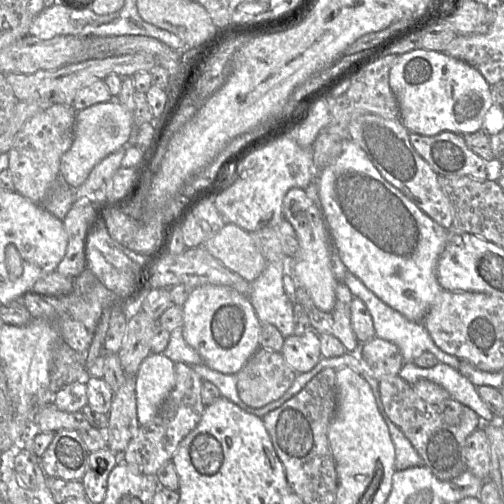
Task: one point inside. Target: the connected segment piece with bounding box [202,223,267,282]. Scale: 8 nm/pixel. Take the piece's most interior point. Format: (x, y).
(231, 245)

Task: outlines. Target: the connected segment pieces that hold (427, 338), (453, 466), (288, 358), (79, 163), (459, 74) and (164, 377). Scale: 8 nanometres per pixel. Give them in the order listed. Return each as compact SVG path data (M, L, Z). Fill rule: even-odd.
M347 271L340 283L345 284L354 297L359 298L364 302L373 319L376 336L397 345L403 356L404 363L412 363L415 358L427 352L435 355L441 363L446 363L457 369L461 359L439 349L422 323L415 323L388 306L349 271Z
M399 376L383 378L378 383L386 414L411 442L423 465L442 481L451 481L466 472L466 440L483 425L480 416L452 398L439 403L426 402Z
M307 330L302 335L285 337L280 353L286 363L298 374L309 372L323 358L319 333Z
M115 98L78 111L73 144L61 159L60 176L62 179L72 188L82 185L100 161L128 145L133 126L133 113L125 109Z
M417 49L400 55L390 69L389 85L395 95L400 120L411 133L434 136L444 131L466 135L482 129L486 113L494 104L492 88L474 67L444 52Z
M162 353L150 354L136 375L137 418L140 426L152 421L175 386L175 363Z

